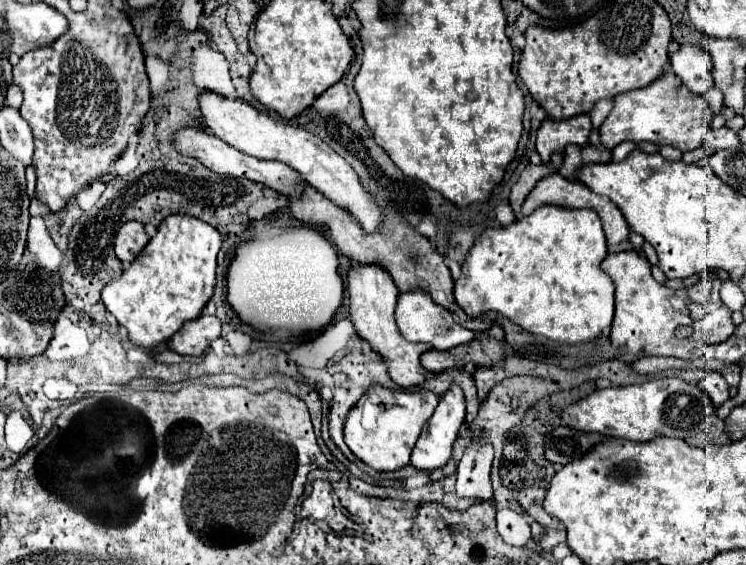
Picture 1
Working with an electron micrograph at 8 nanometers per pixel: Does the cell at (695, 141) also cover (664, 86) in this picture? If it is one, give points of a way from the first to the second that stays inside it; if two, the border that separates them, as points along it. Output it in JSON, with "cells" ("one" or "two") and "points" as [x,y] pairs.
{"cells":"one","points":[[687,137]]}

